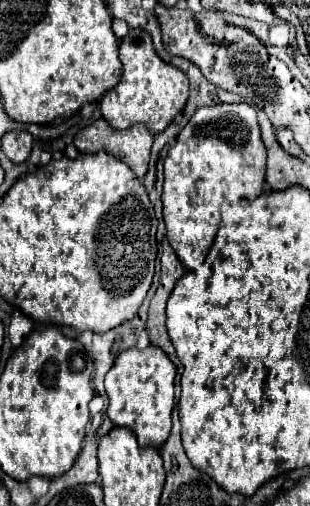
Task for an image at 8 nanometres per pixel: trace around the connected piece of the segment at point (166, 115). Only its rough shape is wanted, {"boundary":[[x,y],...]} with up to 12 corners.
{"boundary":[[149,33],[121,39],[123,77],[99,103],[113,129],[165,127],[187,103],[187,75]]}

